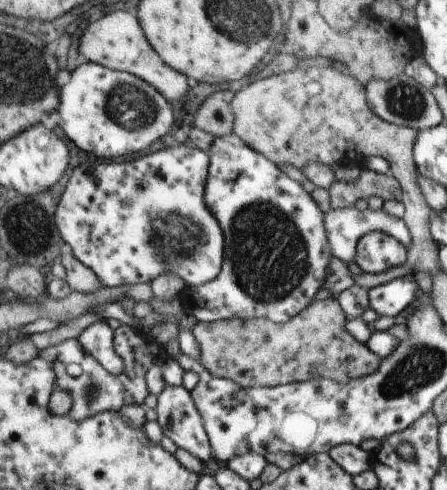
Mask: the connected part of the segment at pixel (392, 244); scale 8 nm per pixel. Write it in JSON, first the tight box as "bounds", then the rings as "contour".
{"bounds":[353,230,406,274],"contour":[[[371,230],[357,241],[353,262],[361,272],[379,274],[403,264],[406,254],[406,248],[396,237],[379,230]]]}

